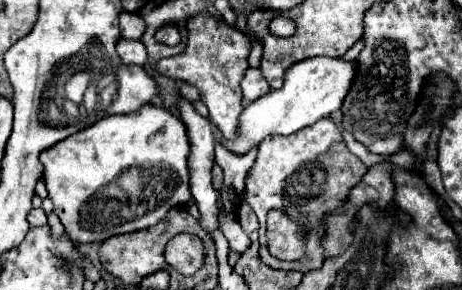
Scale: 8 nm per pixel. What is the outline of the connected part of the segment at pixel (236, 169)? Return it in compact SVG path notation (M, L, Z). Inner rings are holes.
M219 142L215 144L215 162L223 168L225 180L223 180L223 202L225 210L235 216L235 208L239 208L239 202L243 202L243 190L245 190L245 176L249 168L255 162L257 148L253 148L245 156L231 154L225 146Z

